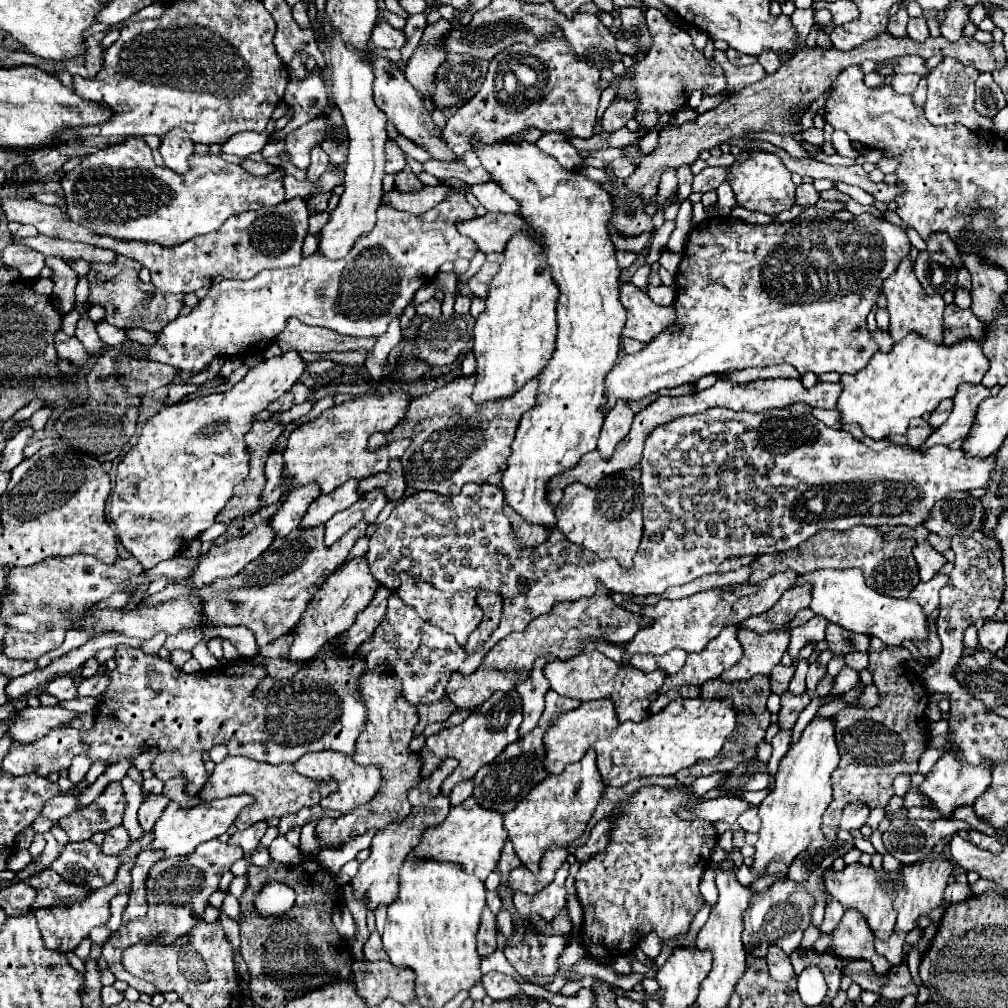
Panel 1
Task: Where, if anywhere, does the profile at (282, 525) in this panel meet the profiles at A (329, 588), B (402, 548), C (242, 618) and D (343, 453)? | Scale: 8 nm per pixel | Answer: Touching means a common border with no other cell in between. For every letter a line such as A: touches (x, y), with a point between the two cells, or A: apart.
A: apart
B: apart
C: touches (286, 536)
D: touches (307, 486)

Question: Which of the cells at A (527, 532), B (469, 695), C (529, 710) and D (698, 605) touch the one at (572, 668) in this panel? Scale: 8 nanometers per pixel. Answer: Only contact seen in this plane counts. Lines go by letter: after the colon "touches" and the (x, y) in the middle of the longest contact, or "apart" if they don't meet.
A: apart
B: touches (567, 660)
C: touches (544, 676)
D: touches (622, 666)

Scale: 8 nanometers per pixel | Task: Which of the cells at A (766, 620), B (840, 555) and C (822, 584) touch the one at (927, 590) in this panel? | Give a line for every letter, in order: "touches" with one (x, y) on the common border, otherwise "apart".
A: apart
B: touches (913, 589)
C: touches (918, 605)

